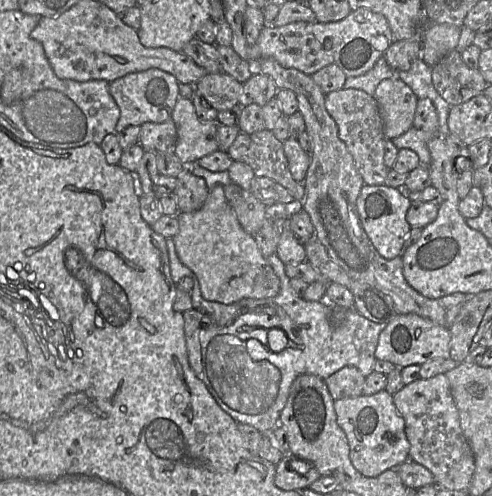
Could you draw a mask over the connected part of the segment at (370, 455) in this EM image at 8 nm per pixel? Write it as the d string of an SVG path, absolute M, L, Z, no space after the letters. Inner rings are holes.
M386 390L373 395L360 395L334 401L337 424L345 432L349 456L354 468L366 477L377 477L409 458L410 443L405 434L405 421L398 413L393 396Z

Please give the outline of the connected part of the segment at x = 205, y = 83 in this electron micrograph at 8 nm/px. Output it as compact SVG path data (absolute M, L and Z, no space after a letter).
M223 72L208 73L194 85L194 90L220 112L239 104L242 83Z

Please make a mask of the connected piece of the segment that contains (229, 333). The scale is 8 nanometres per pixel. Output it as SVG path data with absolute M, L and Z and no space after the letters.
M173 238L166 239L170 264L170 274L175 284L183 277L193 280L190 292L192 307L210 319L210 325L201 329L202 375L200 379L217 404L238 424L248 424L261 433L270 433L279 425L280 414L287 402L293 381L302 374L311 374L325 380L345 366L356 367L366 378L374 371L375 351L380 333L387 324L378 324L360 315L354 308L347 310L344 323L332 327L329 322L331 304L327 301L307 301L298 296L290 286L290 278L285 273L285 264L277 254L267 257L267 261L280 280L280 291L272 298L245 298L232 304L208 301L202 297L197 276L179 259Z

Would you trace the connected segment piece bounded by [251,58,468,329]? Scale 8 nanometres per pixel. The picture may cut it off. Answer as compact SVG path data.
M261 59L251 64L256 72L270 76L278 89L289 89L295 93L298 112L303 116L305 130L312 140L310 165L303 181L305 197L301 208L309 214L314 235L325 247L329 257L352 280L365 282L389 296L398 315L413 313L449 329L468 296L452 293L438 299L427 298L405 280L402 256L387 260L377 252L361 225L356 209L364 181L352 155L339 138L337 124L325 107L325 94L321 88L310 75L294 68L285 68L274 59Z

